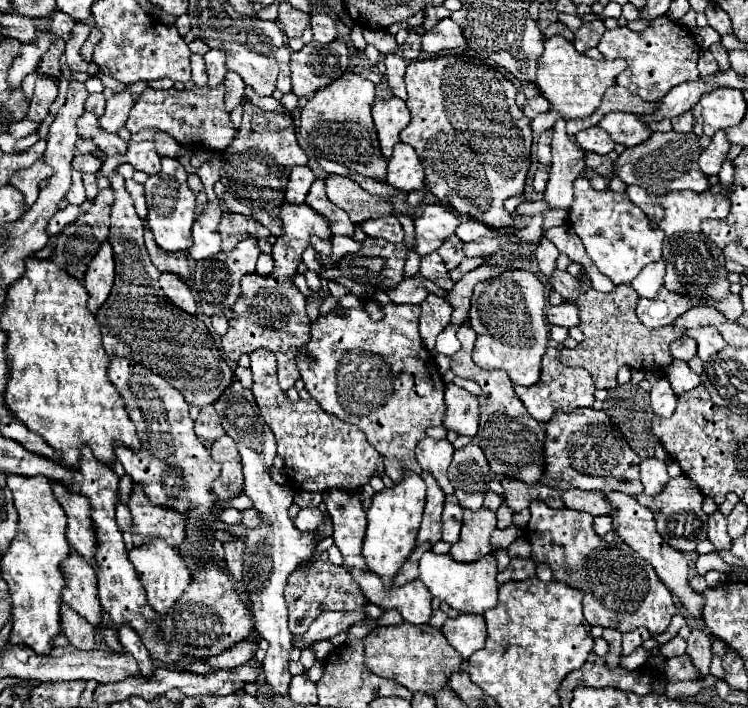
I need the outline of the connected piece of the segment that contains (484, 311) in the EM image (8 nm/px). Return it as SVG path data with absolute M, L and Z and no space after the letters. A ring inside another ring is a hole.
M506 270L496 278L474 286L470 326L476 330L474 362L484 370L506 370L510 380L520 386L534 386L540 382L540 360L548 346L548 326L544 316L544 286L532 272Z

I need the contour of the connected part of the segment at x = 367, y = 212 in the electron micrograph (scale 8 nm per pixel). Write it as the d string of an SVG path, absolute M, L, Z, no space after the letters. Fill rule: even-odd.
M328 174L326 194L330 202L334 202L338 208L342 208L350 216L354 224L368 218L394 214L394 206L390 200L366 192L358 182L354 182L348 176Z

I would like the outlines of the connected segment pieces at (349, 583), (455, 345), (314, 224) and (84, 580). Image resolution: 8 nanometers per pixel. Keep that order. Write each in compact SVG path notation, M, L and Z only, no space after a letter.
M322 552L314 562L310 562L306 568L298 568L288 576L286 586L286 604L290 612L290 632L294 636L300 636L310 628L310 624L324 612L324 610L356 610L366 604L366 598L358 584L354 584L350 572L346 568L336 566L328 560L328 554Z
M462 322L462 324L448 324L440 334L438 334L438 340L436 340L436 352L438 354L446 354L446 356L452 356L454 352L458 352L460 348L460 342L456 338L456 332L460 326L464 326L468 322Z
M284 204L278 218L284 222L284 234L278 236L272 246L274 270L270 276L278 278L278 282L286 282L292 280L310 236L318 234L320 238L330 238L330 230L326 220L306 204Z
M74 550L70 554L70 560L64 564L64 572L68 578L66 592L62 596L62 602L68 604L72 610L76 610L82 618L86 618L96 632L102 630L102 616L104 610L98 600L98 582L96 582L96 570L82 560Z

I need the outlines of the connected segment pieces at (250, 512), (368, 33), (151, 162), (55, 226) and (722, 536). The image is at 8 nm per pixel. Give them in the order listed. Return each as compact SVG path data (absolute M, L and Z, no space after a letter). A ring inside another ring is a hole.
M254 508L243 510L242 524L246 524L250 529L258 527L261 524L261 518L258 512Z
M365 28L363 36L367 44L372 44L379 52L384 54L394 52L398 47L395 36L385 30L368 30L368 28Z
M150 140L130 144L126 156L128 156L128 162L140 172L146 172L146 174L158 174L160 172L160 156L154 148L154 142L150 142Z
M66 206L64 210L58 210L48 224L48 234L50 236L59 234L66 226L74 223L82 212L84 212L82 206Z
M716 510L714 514L708 516L708 538L712 540L716 552L730 548L732 538L726 532L726 516L720 510Z

